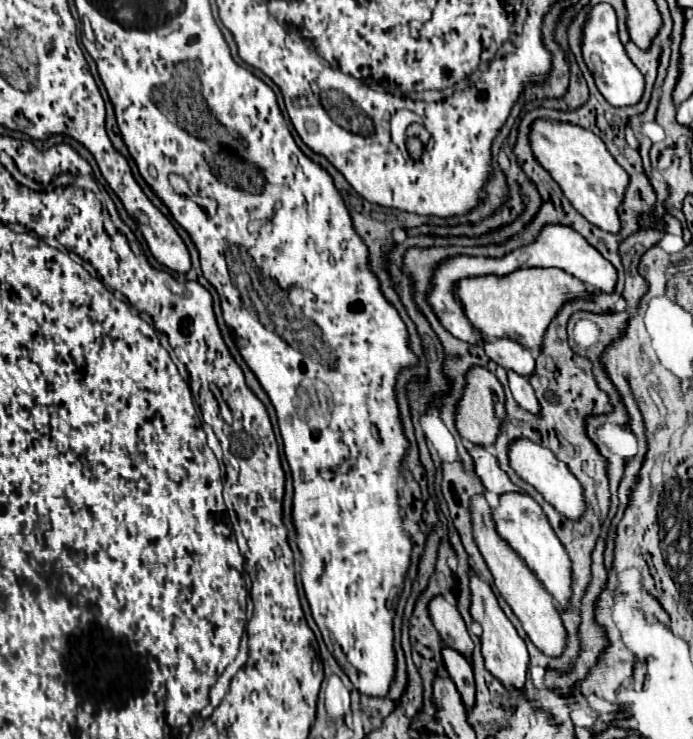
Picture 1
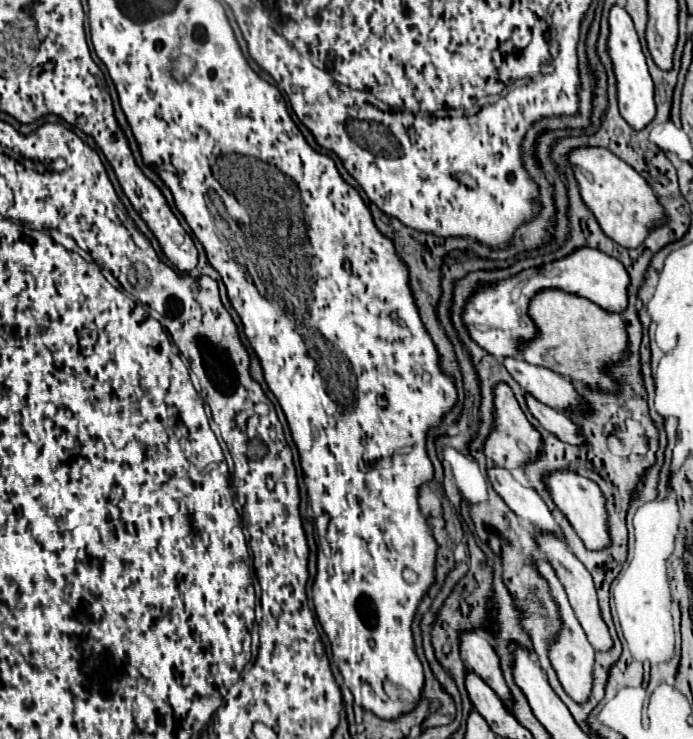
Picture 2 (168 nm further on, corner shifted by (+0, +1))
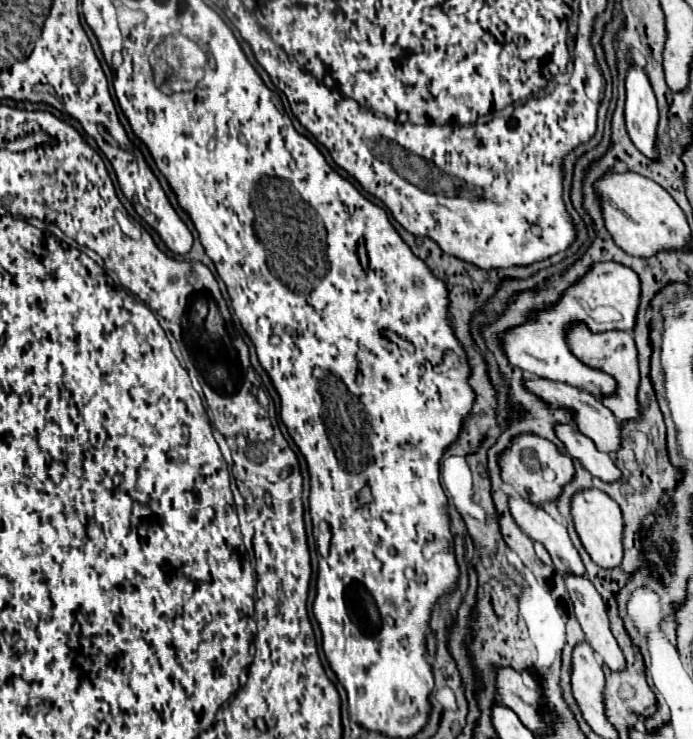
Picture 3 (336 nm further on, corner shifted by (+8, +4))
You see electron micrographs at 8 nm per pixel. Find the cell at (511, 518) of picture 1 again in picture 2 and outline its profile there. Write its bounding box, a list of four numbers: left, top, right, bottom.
[534,532,612,650]

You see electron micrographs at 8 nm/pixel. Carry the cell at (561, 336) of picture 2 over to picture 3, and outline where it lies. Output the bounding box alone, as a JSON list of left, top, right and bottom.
[572,329,640,421]

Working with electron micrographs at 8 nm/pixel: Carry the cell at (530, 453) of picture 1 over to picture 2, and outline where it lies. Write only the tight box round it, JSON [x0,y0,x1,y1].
[544,470,608,550]

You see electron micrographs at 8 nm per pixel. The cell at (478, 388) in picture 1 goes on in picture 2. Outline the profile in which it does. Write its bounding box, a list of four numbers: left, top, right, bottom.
[484,384,540,468]

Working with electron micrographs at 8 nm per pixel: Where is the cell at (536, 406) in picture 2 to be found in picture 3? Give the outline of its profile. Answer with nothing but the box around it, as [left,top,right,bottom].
[556,425,622,483]

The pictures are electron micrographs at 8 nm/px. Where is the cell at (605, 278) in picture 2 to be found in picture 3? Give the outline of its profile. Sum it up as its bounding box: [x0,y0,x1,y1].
[504,261,640,397]

